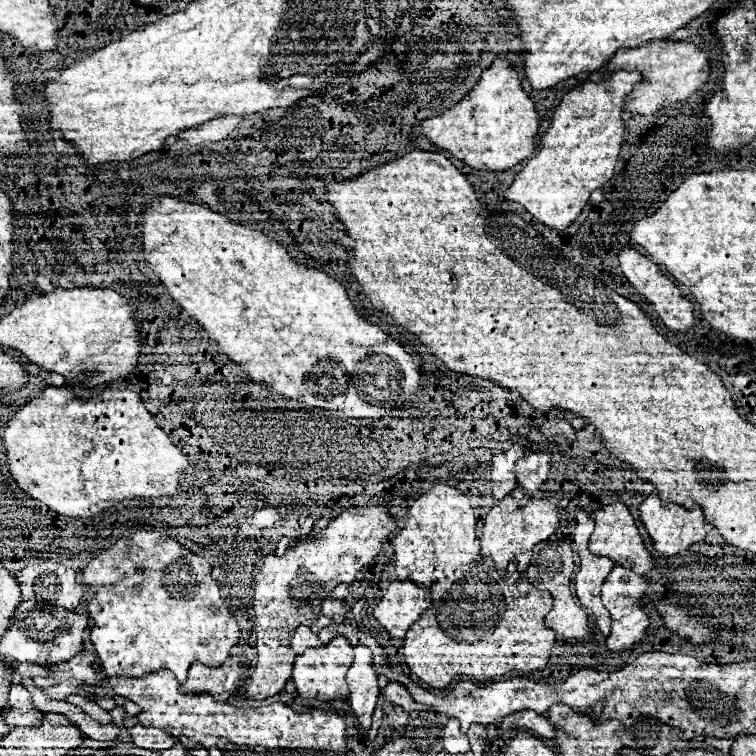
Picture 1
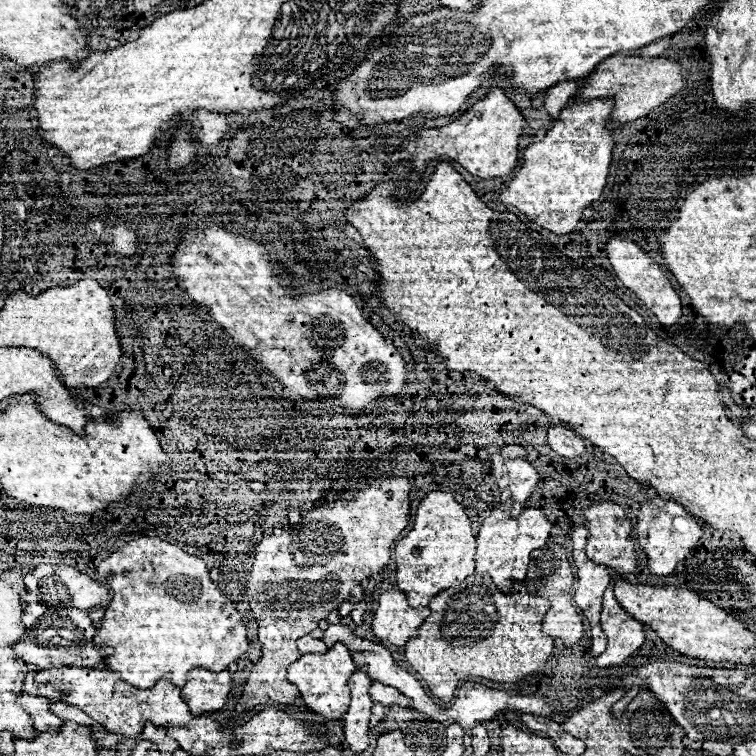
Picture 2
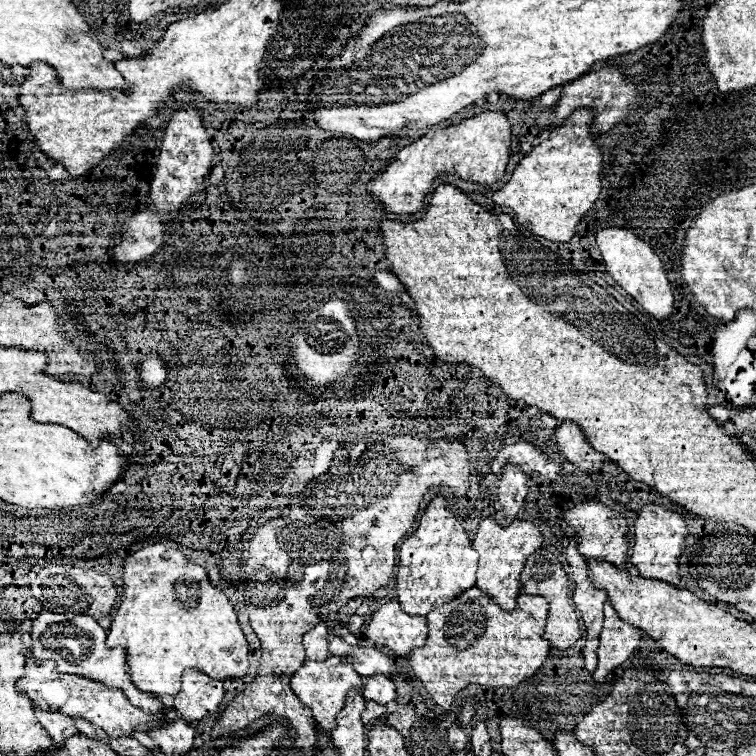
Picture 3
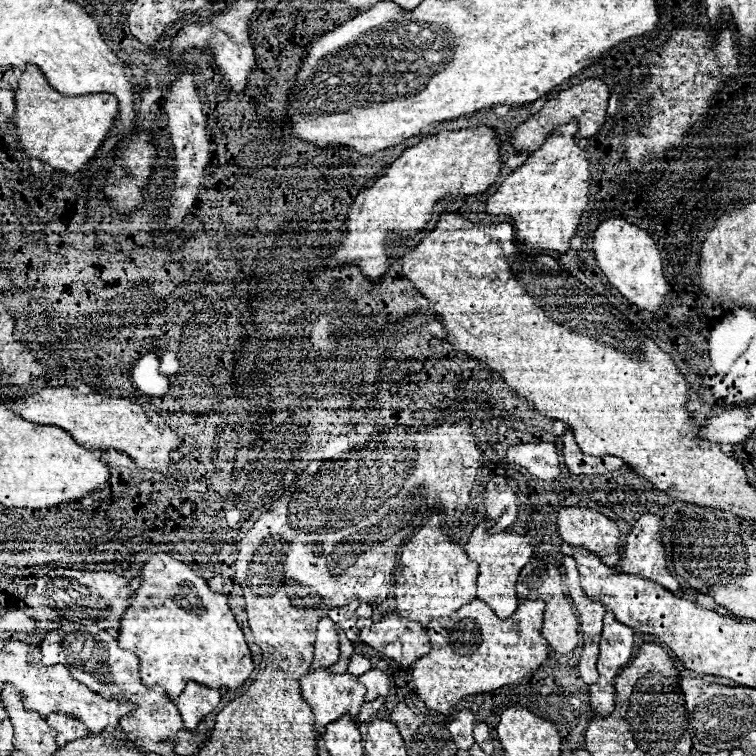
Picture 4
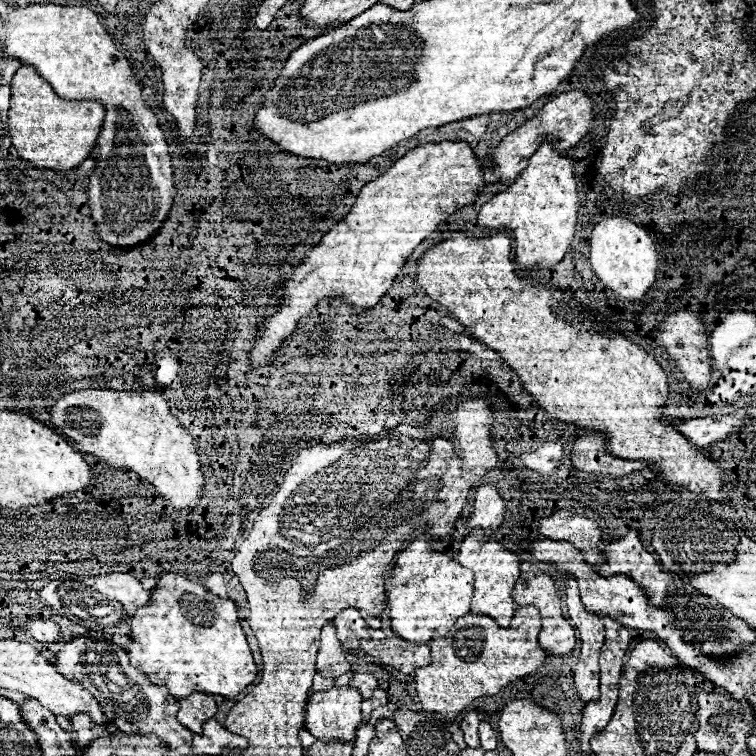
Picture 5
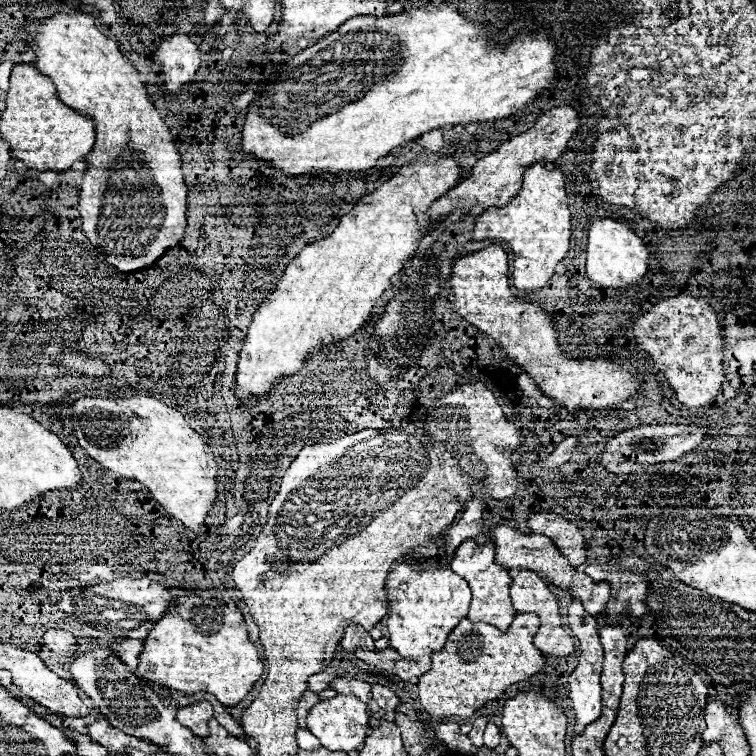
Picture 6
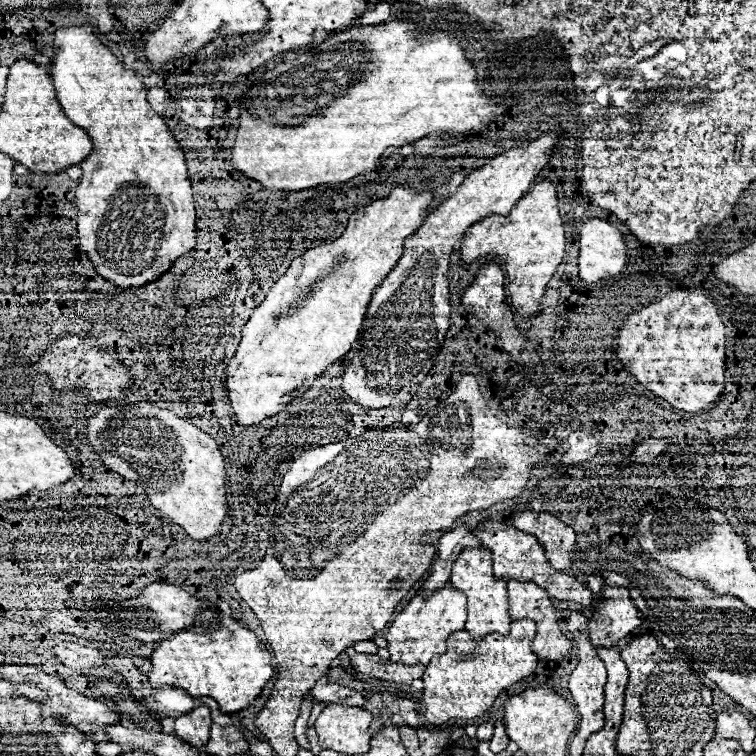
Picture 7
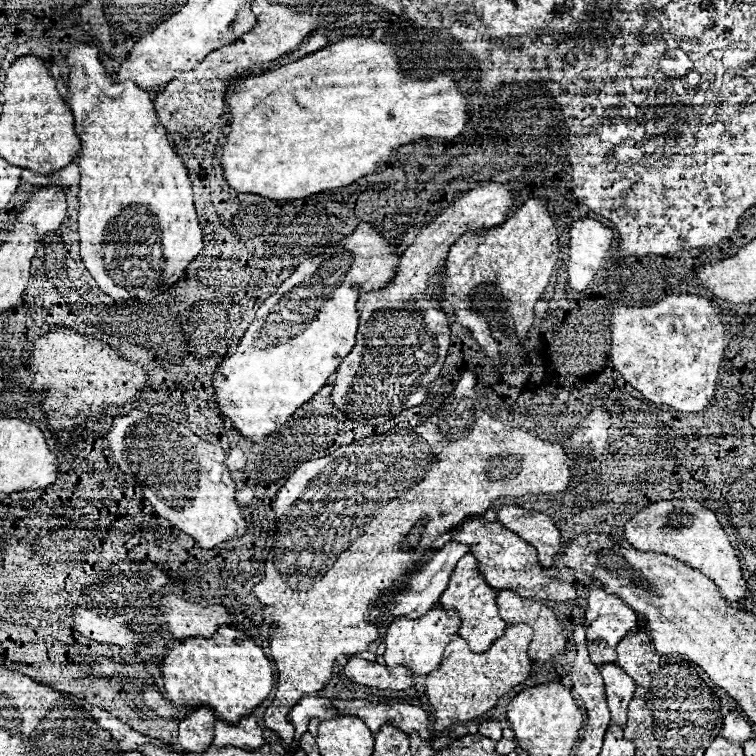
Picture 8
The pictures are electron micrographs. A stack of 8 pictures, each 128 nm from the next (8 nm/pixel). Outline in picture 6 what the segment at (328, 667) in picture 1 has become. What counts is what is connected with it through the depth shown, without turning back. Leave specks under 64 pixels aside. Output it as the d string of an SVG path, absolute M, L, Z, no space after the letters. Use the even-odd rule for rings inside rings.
M338 694L334 698L328 698L328 700L314 704L306 716L306 724L308 724L308 730L322 742L324 748L344 750L344 752L362 748L364 738L370 730L366 704L356 696L344 696L344 694Z

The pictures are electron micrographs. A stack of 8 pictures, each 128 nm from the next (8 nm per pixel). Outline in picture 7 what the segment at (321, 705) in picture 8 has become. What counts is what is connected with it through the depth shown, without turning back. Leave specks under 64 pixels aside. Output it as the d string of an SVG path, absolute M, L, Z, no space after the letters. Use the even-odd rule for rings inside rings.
M332 682L316 684L308 694L314 698L314 702L326 702L326 704L340 702L340 704L346 704L346 706L364 706L366 704L366 698L358 690L338 686L338 684L332 684Z

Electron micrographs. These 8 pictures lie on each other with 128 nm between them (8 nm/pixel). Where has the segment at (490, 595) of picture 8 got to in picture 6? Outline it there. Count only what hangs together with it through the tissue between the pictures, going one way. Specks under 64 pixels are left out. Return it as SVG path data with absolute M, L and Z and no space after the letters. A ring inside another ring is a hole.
M466 540L464 544L458 546L450 568L460 574L472 588L472 604L470 604L470 612L468 612L468 620L472 622L486 622L492 624L500 630L508 630L508 626L512 624L514 616L518 614L516 610L512 610L512 602L508 596L512 578L508 574L508 570L500 568L500 564L496 564L494 560L494 546L492 544L476 544L474 540Z

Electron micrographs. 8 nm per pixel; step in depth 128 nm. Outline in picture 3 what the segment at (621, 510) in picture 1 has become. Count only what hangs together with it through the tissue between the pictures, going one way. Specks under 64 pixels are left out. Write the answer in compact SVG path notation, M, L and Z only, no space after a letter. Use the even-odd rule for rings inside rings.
M586 502L586 504L578 504L572 510L568 510L568 514L564 518L576 532L578 550L582 556L606 560L618 568L628 562L628 524L620 512L608 508L600 502Z

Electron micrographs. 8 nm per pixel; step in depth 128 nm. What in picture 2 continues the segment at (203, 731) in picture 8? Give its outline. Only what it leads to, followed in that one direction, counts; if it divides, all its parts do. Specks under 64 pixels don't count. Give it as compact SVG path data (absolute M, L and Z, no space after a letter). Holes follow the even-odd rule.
M194 668L188 674L188 682L182 688L182 698L190 706L192 714L216 712L226 704L226 698L232 688L232 674L210 672L204 668Z

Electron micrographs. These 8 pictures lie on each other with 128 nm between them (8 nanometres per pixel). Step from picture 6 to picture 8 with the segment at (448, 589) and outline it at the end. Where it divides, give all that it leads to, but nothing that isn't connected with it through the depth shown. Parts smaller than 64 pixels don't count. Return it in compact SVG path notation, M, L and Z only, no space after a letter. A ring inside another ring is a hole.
M436 604L432 610L428 610L424 616L410 620L410 618L396 618L384 634L386 652L384 660L388 668L394 666L406 666L414 674L430 674L436 670L442 662L442 652L446 644L450 642L450 636L456 634L460 628L460 618L456 610L444 610L440 604Z

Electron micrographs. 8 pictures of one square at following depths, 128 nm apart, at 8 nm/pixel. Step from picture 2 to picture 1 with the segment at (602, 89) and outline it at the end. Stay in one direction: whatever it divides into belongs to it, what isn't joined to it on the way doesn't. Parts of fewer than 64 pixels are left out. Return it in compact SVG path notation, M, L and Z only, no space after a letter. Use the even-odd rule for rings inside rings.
M652 40L638 48L620 48L608 62L608 72L616 70L640 70L646 78L644 84L638 84L626 98L626 112L650 116L656 114L666 104L682 102L696 94L710 74L710 58L696 44L674 42L674 40Z

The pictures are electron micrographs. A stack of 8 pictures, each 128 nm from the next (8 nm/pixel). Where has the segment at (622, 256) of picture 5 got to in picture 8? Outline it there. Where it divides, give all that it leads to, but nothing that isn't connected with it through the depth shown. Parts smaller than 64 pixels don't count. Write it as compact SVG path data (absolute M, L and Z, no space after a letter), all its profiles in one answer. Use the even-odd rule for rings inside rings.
M582 218L570 228L570 262L568 282L582 292L590 286L592 276L604 270L610 262L614 232L602 222Z

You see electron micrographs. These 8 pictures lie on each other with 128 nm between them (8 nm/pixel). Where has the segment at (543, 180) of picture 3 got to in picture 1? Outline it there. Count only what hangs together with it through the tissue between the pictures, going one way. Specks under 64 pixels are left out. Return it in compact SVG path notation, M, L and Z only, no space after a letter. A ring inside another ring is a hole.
M618 70L602 82L584 82L570 90L556 108L548 132L540 138L538 152L504 192L506 200L522 204L542 224L566 230L586 206L590 194L612 178L626 136L622 120L624 102L634 86L642 82L644 78L640 72Z

